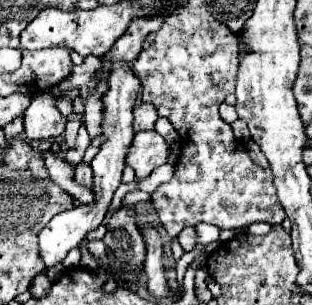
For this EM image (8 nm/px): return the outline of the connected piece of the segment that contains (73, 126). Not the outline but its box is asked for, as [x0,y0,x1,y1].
[65,119,81,149]

